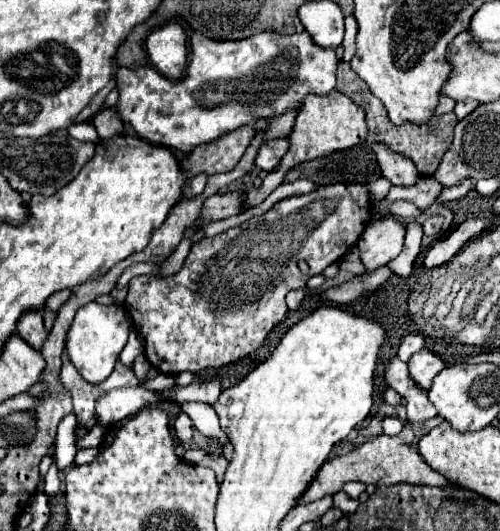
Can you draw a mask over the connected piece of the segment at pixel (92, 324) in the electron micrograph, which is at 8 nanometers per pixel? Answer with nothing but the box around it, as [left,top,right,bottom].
[66,303,132,385]

